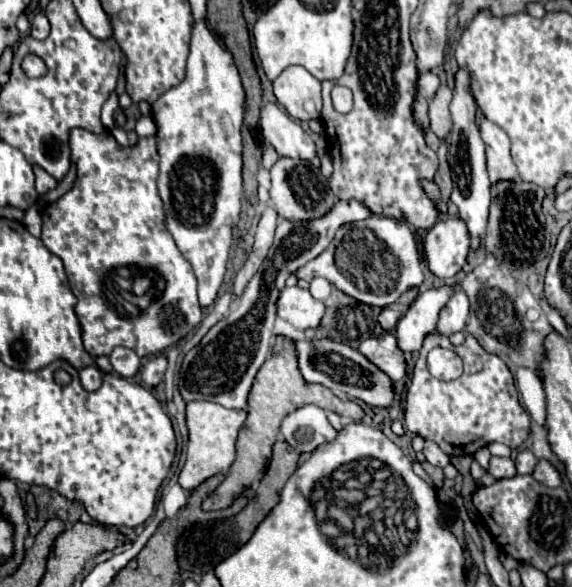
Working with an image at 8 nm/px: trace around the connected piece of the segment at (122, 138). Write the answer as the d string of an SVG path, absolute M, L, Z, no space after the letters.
M114 128L114 130L112 130L112 136L116 138L116 142L118 142L120 146L134 146L134 144L138 142L138 136L136 136L134 132L126 132L126 130L122 130L122 128Z

